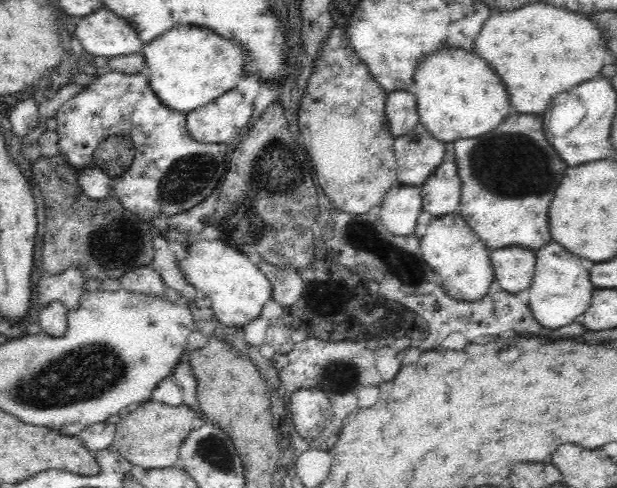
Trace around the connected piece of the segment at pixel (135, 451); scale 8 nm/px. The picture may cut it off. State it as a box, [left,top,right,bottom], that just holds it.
[111,402,196,470]

